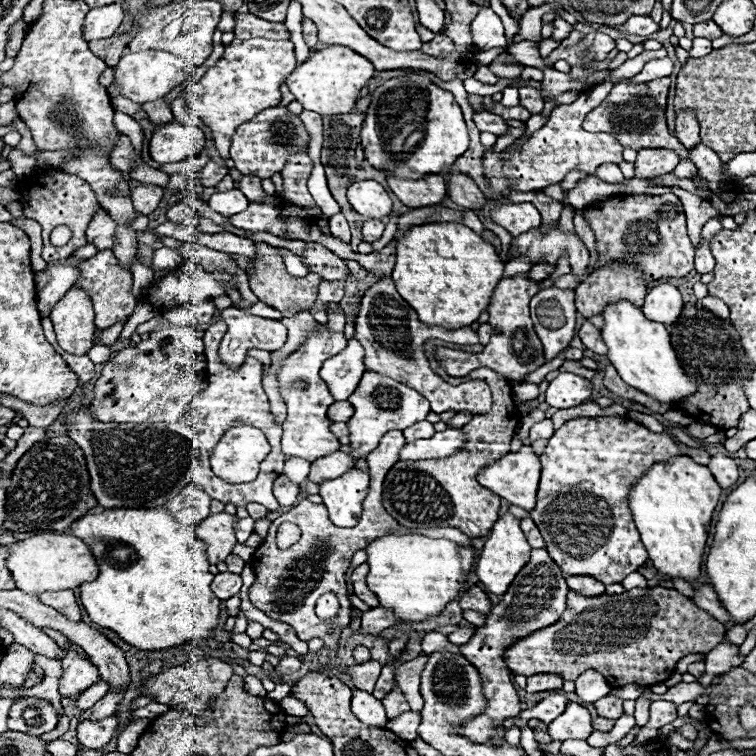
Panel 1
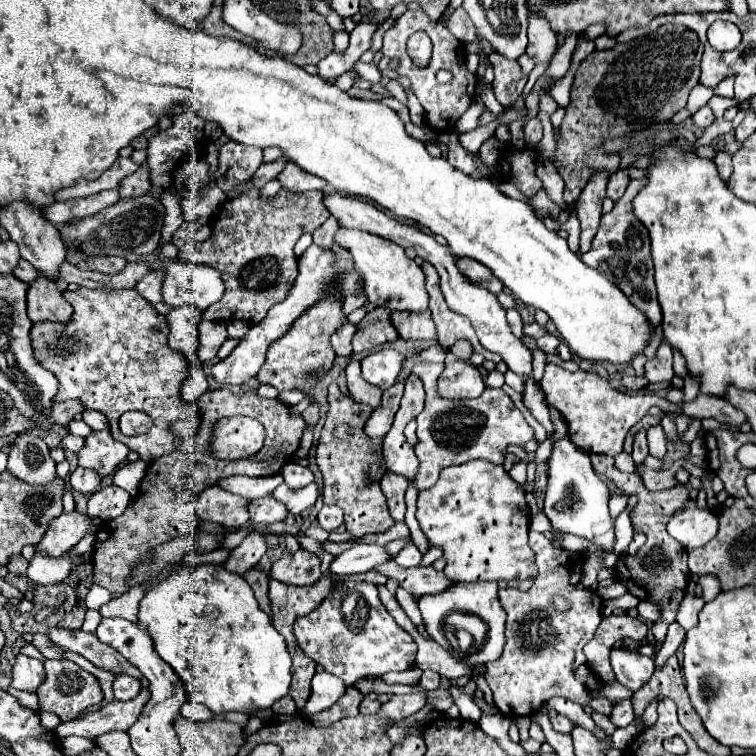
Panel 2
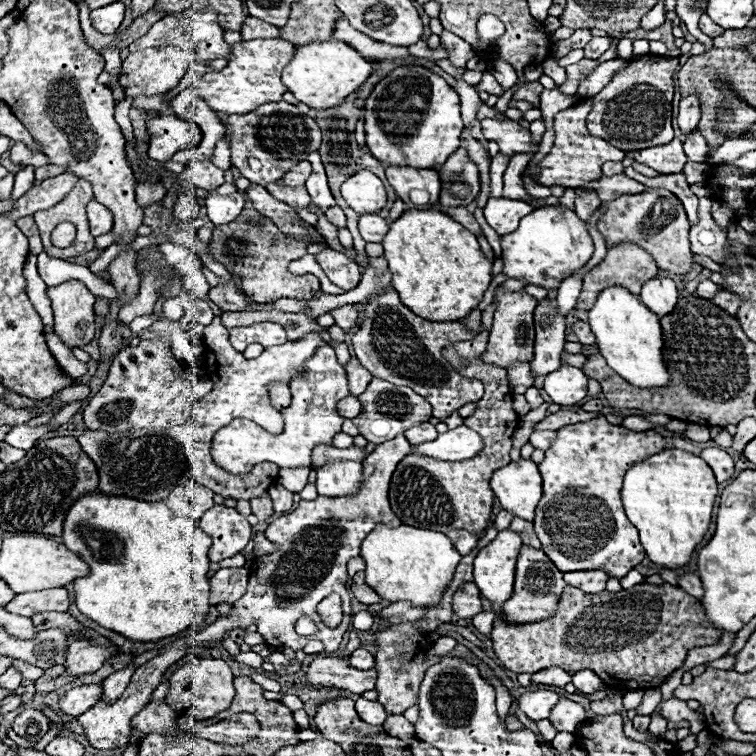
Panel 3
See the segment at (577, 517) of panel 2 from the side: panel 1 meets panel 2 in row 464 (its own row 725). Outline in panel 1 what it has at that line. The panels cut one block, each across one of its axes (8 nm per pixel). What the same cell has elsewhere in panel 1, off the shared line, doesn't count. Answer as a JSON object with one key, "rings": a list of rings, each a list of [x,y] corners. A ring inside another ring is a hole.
{"rings":[[[570,702],[566,710],[548,724],[548,734],[552,740],[586,740],[592,732],[590,720],[590,712],[584,706]]]}

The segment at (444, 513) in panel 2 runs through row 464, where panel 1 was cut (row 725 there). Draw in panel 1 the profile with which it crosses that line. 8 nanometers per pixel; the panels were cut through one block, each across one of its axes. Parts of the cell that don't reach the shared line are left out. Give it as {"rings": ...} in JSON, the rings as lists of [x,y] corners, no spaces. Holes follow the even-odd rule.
{"rings":[[[534,548],[530,562],[518,572],[508,592],[490,610],[488,620],[480,628],[476,628],[474,636],[466,644],[462,644],[462,654],[480,672],[480,678],[484,684],[484,698],[488,698],[488,704],[482,716],[464,720],[464,724],[456,728],[460,736],[468,736],[468,740],[472,740],[474,744],[484,744],[492,738],[492,732],[496,732],[496,728],[504,724],[504,720],[520,714],[522,710],[520,696],[514,684],[510,682],[510,670],[504,664],[504,652],[516,640],[522,640],[524,636],[530,636],[532,632],[560,620],[562,612],[566,610],[566,594],[568,594],[568,586],[562,570],[556,566],[556,562],[548,556],[544,548]]]}

